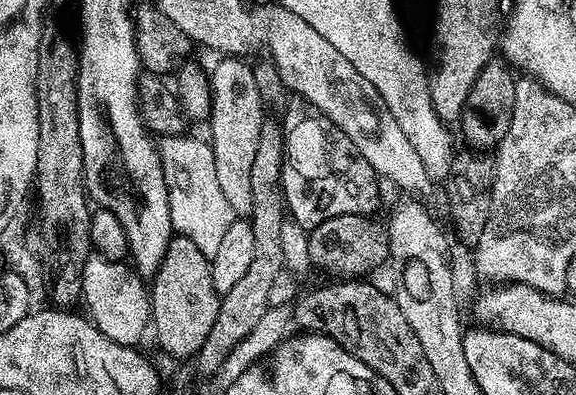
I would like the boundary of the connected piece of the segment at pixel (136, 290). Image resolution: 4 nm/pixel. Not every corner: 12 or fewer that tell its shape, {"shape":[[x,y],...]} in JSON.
{"shape":[[92,254],[86,315],[105,338],[138,345],[151,319],[144,277]]}

